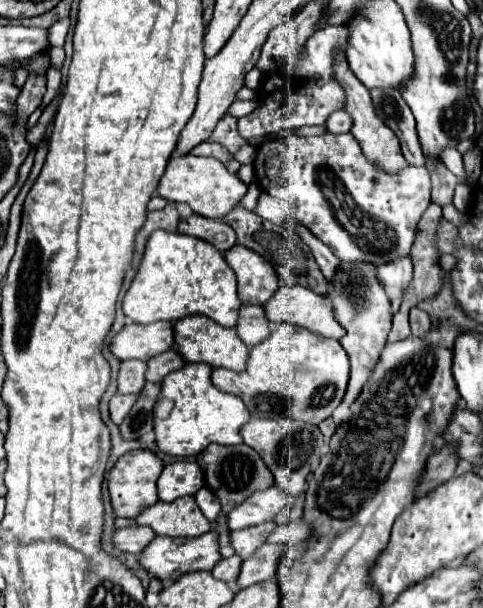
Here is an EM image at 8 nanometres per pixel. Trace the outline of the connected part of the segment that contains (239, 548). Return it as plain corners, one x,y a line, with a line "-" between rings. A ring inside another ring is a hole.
259,524
257,528
245,528
245,530
235,530
231,534
231,544
235,548
235,552
245,560
249,556
253,556
261,544
267,542
269,534
277,528
277,524

